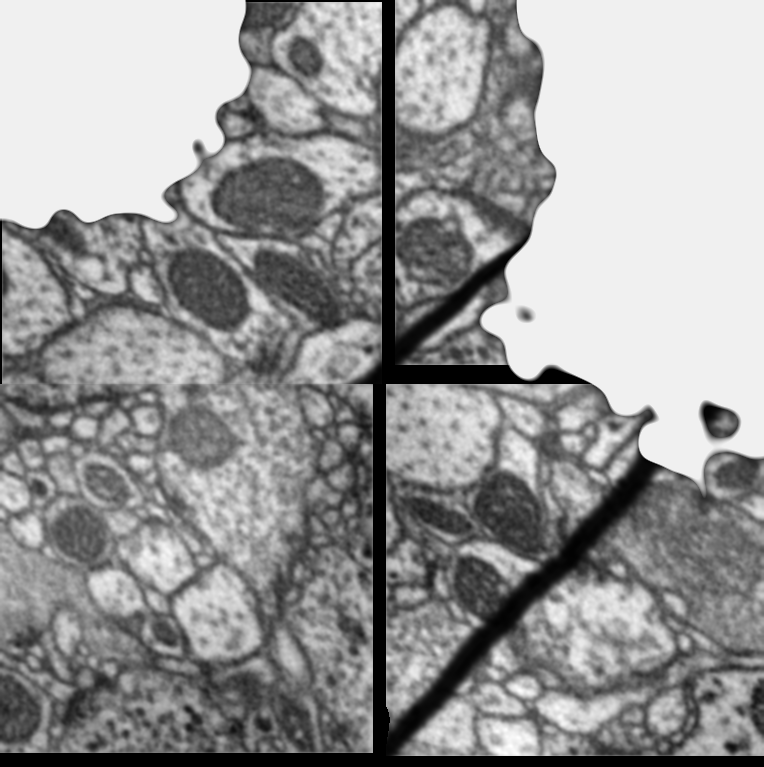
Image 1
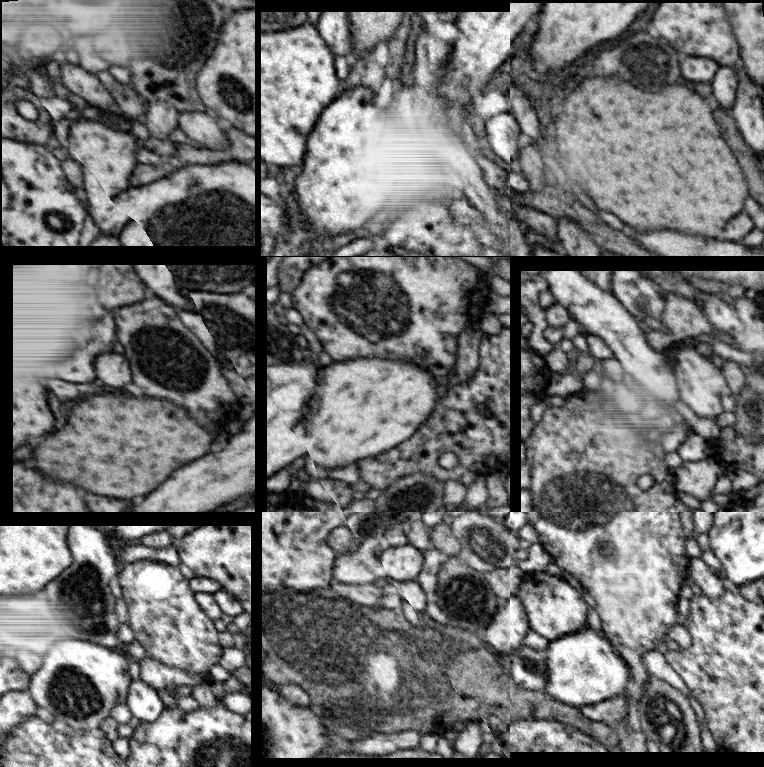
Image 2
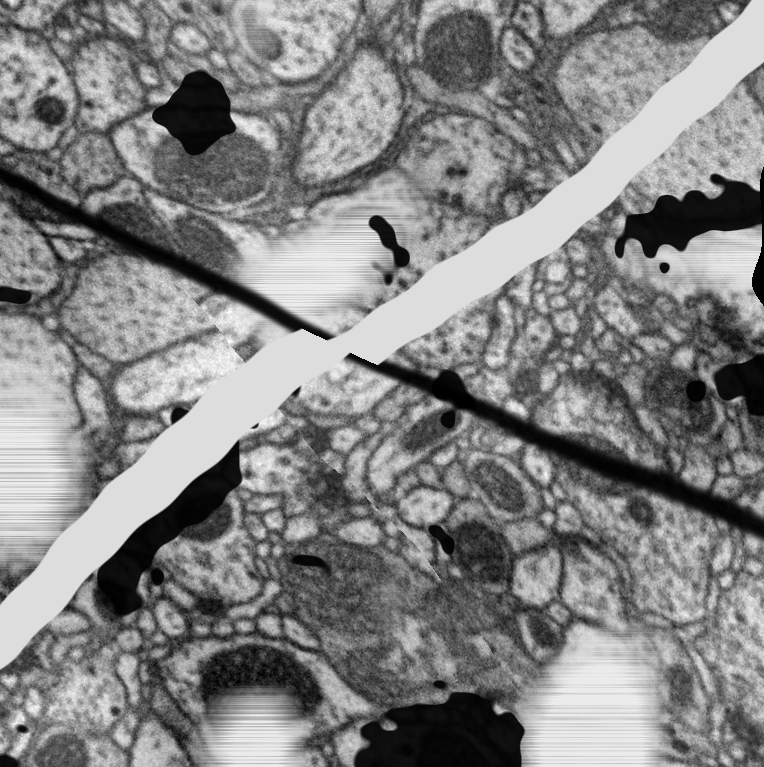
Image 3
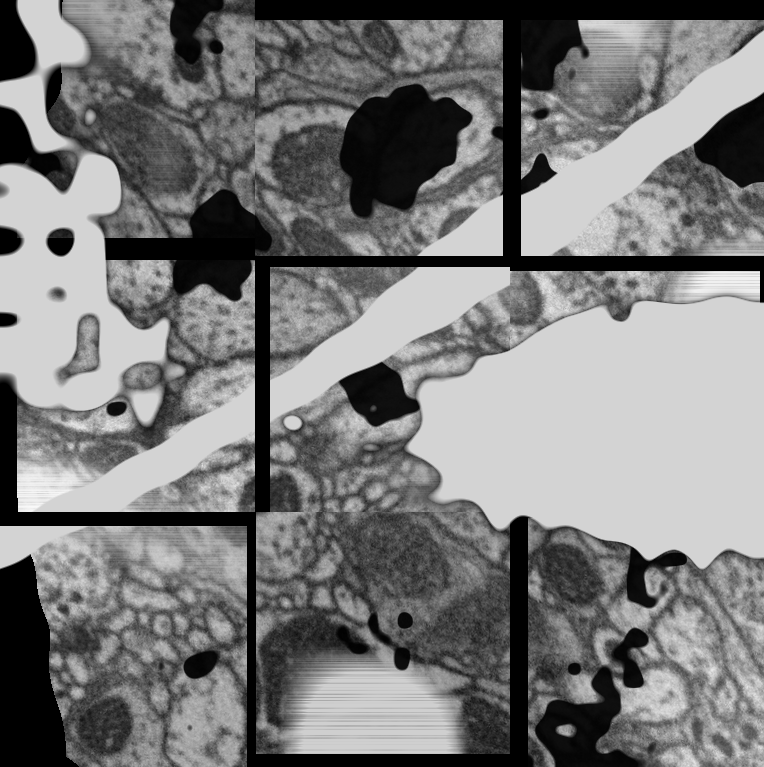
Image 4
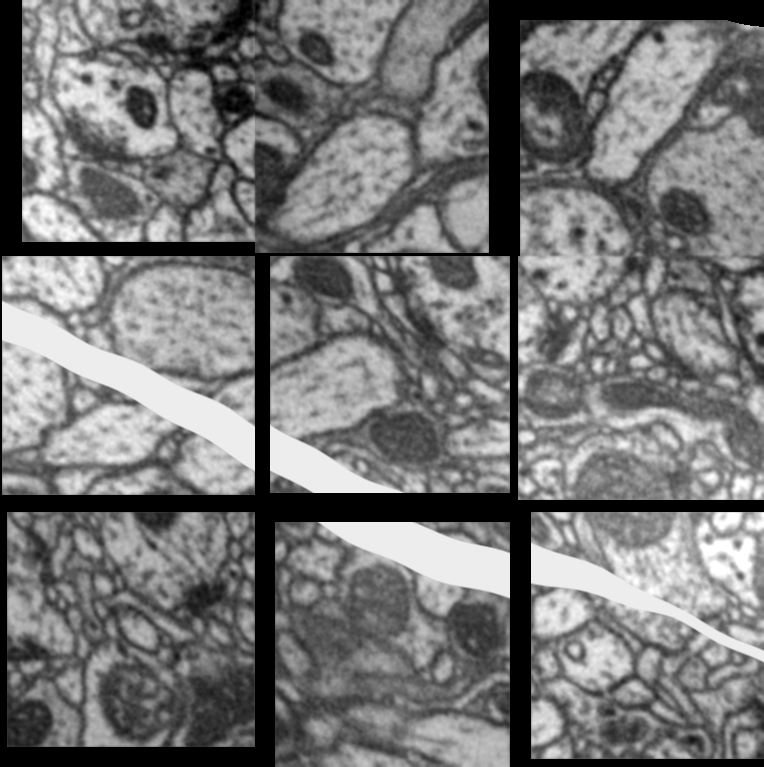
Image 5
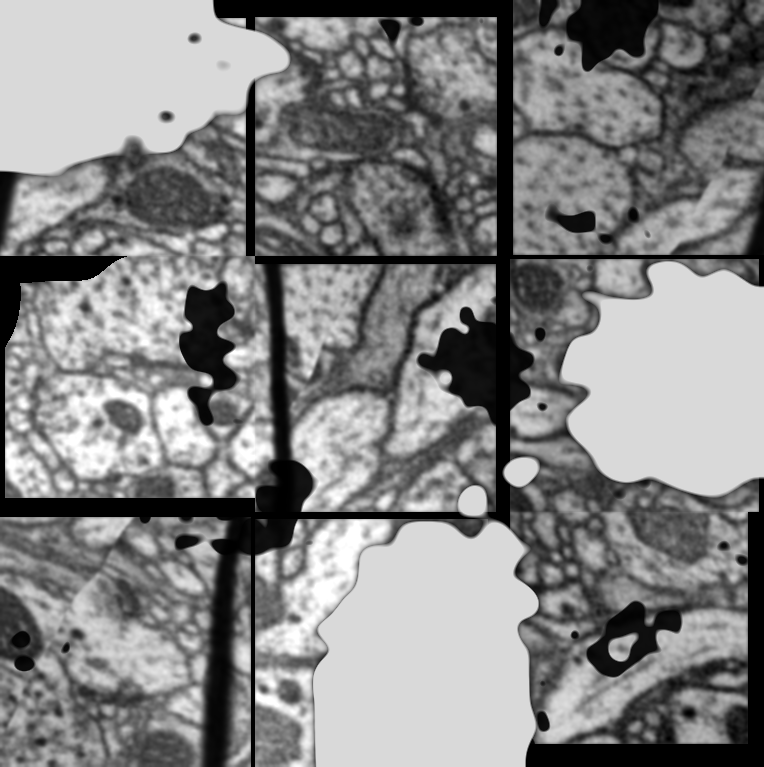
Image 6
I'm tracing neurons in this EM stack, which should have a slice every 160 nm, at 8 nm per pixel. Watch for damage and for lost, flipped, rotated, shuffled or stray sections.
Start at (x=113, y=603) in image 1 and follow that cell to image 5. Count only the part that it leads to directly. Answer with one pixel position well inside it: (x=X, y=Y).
(x=561, y=611)

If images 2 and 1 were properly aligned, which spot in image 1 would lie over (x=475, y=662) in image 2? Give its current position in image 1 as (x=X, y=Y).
(x=88, y=606)

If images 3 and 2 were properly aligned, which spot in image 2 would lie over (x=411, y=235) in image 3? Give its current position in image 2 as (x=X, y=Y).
(x=419, y=301)

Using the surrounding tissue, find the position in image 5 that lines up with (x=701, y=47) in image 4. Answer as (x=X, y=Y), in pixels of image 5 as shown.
(x=654, y=97)

